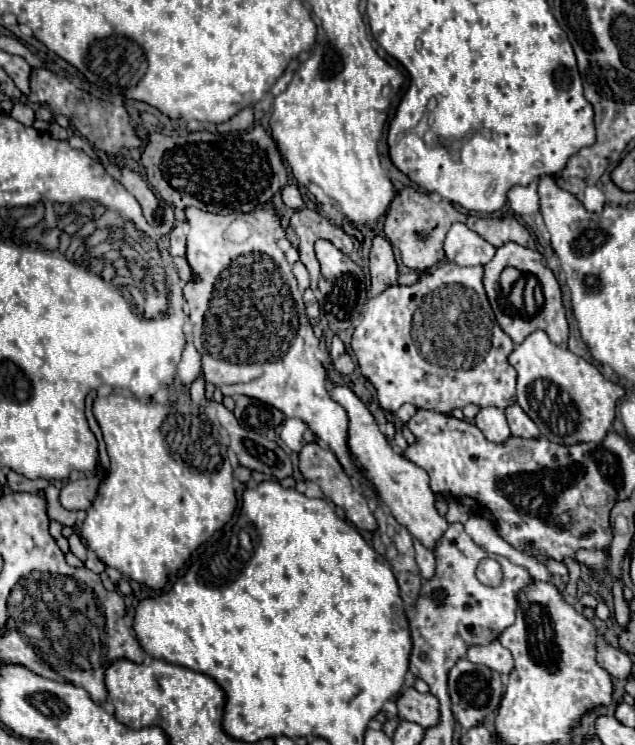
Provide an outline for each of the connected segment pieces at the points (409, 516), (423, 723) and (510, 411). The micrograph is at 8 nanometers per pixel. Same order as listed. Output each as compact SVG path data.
M334 387L330 391L330 397L336 403L340 403L344 407L344 411L348 413L348 421L350 421L350 427L348 427L348 447L350 447L350 453L356 459L356 463L362 465L362 471L366 473L370 485L378 491L378 497L382 499L382 503L390 509L394 519L402 527L406 527L410 531L410 535L414 539L418 539L424 547L434 551L438 539L448 529L448 521L444 517L440 517L436 507L434 507L434 493L432 493L432 489L428 485L426 471L422 467L414 465L412 461L404 459L400 453L396 453L390 447L388 439L380 433L372 413L354 395L352 389L348 389L348 387Z
M408 687L396 701L398 717L402 721L418 723L424 729L436 727L440 723L440 703L432 693L418 693L414 687Z
M514 403L514 405L510 405L510 407L506 409L506 419L508 419L508 425L510 425L514 437L520 437L520 439L540 439L538 427L536 427L534 421L518 407L518 403Z

